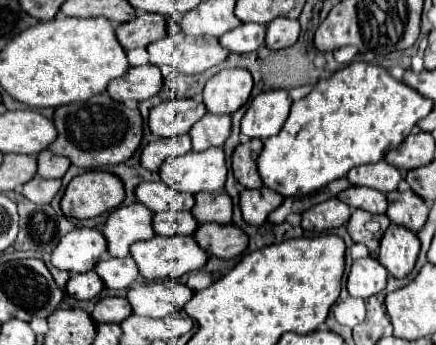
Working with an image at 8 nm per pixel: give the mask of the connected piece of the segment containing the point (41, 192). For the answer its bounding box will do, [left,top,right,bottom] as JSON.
[23,176,61,204]

